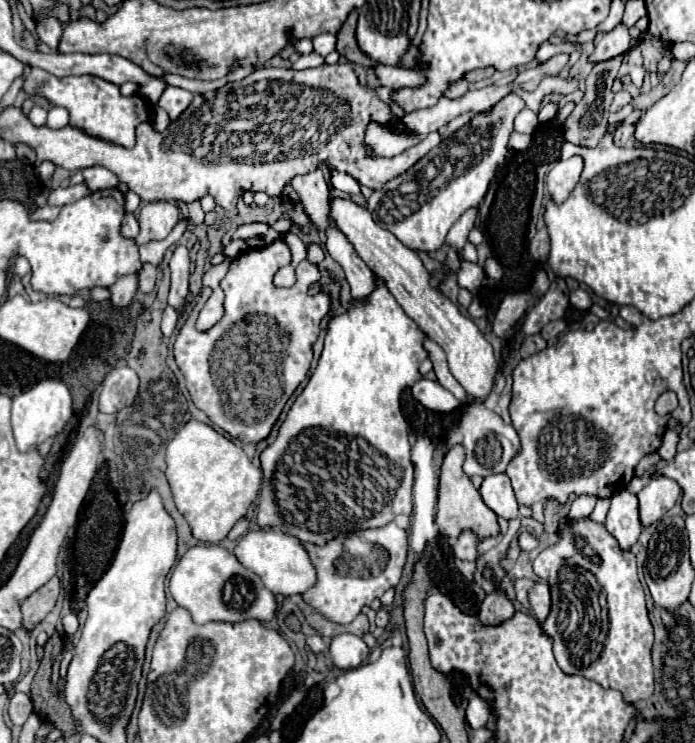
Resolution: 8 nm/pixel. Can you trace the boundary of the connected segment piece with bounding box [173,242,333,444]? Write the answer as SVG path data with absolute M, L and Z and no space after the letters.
M285 242L241 252L221 280L225 292L223 318L207 332L195 328L197 314L211 296L211 288L203 288L173 346L175 362L185 374L193 404L203 410L211 422L245 444L257 444L269 436L285 402L309 372L321 320L333 312L329 294L307 294L309 286L319 280L319 268L309 260L303 260L295 268L295 286L273 286L273 274L289 264L289 260L291 256L287 254Z

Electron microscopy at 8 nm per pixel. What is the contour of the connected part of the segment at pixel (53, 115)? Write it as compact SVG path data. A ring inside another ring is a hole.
M53 106L49 110L49 118L47 118L47 126L49 128L63 128L69 124L69 112L61 106Z

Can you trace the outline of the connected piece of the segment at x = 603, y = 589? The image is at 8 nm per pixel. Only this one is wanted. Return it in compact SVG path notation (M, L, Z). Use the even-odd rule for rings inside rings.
M581 520L571 524L555 546L545 548L535 558L533 570L551 586L551 614L543 622L543 630L553 636L559 668L585 676L603 688L615 688L623 692L627 702L649 698L653 692L653 628L647 618L635 556L623 552L603 524Z

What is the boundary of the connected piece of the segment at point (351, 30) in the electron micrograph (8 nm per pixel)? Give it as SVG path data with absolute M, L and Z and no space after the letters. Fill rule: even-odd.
M353 10L349 14L345 24L337 32L337 50L339 50L339 54L345 54L345 58L349 62L355 62L355 64L361 64L361 66L371 66L373 60L367 54L361 52L357 38L355 38L355 30L357 30L357 10Z

